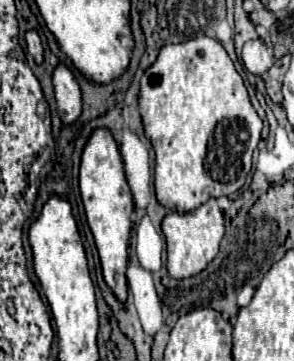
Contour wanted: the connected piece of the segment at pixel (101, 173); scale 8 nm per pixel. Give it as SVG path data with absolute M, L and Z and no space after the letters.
M95 128L83 148L81 166L79 166L79 190L81 190L89 228L95 236L95 244L101 256L103 278L111 286L115 296L121 302L125 302L127 300L125 270L127 270L127 258L129 258L127 244L129 244L129 234L133 228L131 214L135 206L133 206L131 188L123 172L123 160L109 128Z

